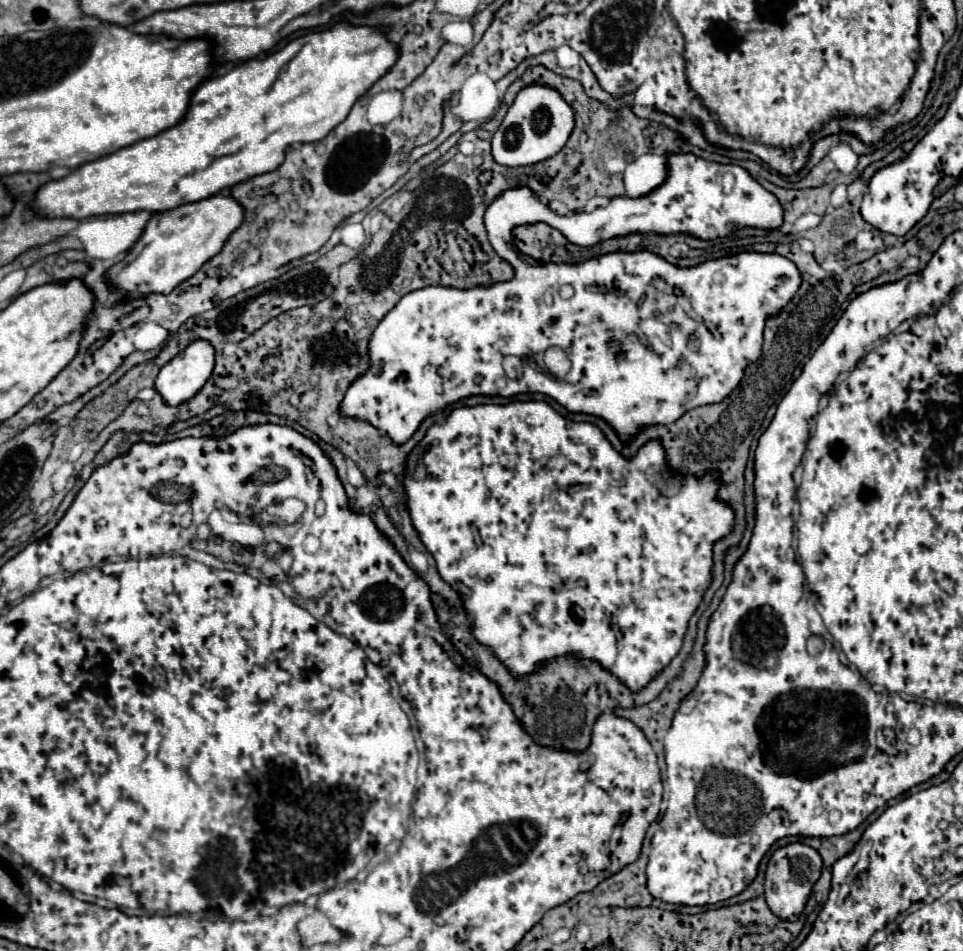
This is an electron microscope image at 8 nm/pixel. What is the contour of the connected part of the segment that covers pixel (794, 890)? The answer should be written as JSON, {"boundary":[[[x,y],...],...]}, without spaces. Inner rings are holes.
{"boundary":[[[790,843],[790,845],[774,851],[774,855],[768,861],[766,881],[764,881],[766,903],[772,909],[772,913],[778,915],[780,919],[796,921],[800,917],[800,913],[804,911],[810,891],[812,891],[814,883],[818,881],[820,873],[822,873],[822,857],[816,849],[812,849],[808,845]]]}

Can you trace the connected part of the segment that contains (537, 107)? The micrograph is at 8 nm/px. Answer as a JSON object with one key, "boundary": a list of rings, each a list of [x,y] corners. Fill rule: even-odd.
{"boundary":[[[530,85],[516,95],[502,125],[492,137],[492,157],[498,165],[520,167],[534,165],[554,157],[568,141],[574,129],[574,113],[558,91],[542,85]]]}

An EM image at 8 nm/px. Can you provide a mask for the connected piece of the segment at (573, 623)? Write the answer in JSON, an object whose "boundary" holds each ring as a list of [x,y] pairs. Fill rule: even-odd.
{"boundary":[[[510,401],[506,405],[474,405],[452,409],[442,423],[428,427],[424,439],[410,451],[402,483],[408,499],[406,507],[422,545],[436,559],[440,577],[460,593],[464,611],[474,619],[472,635],[498,661],[502,661],[514,677],[526,679],[550,659],[572,653],[578,659],[600,663],[634,693],[644,689],[678,655],[688,631],[688,621],[696,613],[712,581],[714,545],[732,533],[736,519],[736,511],[718,497],[722,487],[720,471],[706,471],[704,477],[674,473],[658,439],[644,443],[632,459],[626,459],[612,447],[612,443],[596,425],[572,423],[556,413],[546,401]]]}

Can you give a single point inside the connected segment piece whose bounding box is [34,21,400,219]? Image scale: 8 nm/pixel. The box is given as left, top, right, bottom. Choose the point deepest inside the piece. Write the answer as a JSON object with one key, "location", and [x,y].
{"location":[239,125]}

